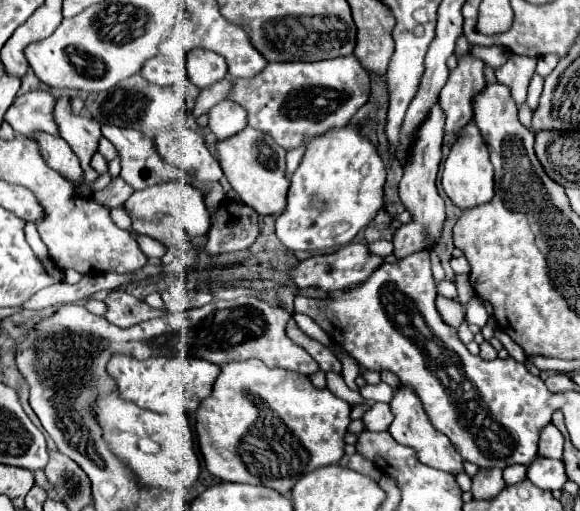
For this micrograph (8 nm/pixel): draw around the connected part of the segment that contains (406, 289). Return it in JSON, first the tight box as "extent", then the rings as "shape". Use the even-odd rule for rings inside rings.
{"extent":[295,251,555,469],"shape":[[[419,251],[403,257],[399,263],[383,263],[359,287],[331,291],[325,299],[309,299],[297,295],[295,313],[311,317],[319,327],[329,331],[333,341],[351,357],[355,357],[361,367],[377,373],[395,373],[403,385],[411,387],[417,393],[433,427],[451,439],[465,461],[475,463],[479,469],[505,469],[515,463],[529,465],[533,457],[537,457],[539,431],[551,421],[551,415],[555,411],[549,405],[551,391],[547,391],[545,383],[539,377],[531,375],[525,365],[513,361],[511,357],[485,361],[471,355],[461,343],[457,331],[453,331],[453,327],[441,319],[435,307],[435,299],[437,289],[431,275],[431,257],[429,251]],[[435,373],[447,373],[451,387],[445,387]]]}

